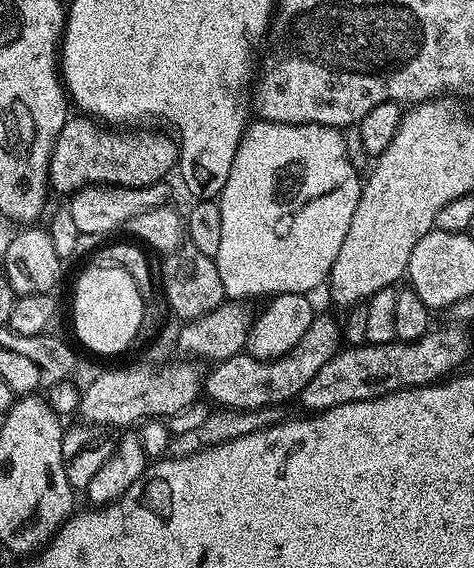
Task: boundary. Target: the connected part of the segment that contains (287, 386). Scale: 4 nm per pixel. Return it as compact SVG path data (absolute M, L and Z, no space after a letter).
M319 313L312 320L308 332L304 332L304 340L300 340L300 344L284 356L273 358L270 362L261 362L259 358L243 352L217 363L213 367L214 371L205 375L205 397L210 397L220 406L218 408L226 412L262 410L265 406L278 406L289 398L297 399L308 380L312 380L312 376L316 376L316 372L320 372L328 360L335 358L343 346L343 327L339 319Z

